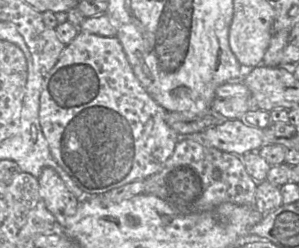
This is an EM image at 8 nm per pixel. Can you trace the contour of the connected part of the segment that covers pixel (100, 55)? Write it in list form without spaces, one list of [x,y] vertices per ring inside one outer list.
[[[79,31],[77,36],[65,46],[55,66],[44,76],[40,97],[39,118],[50,152],[57,163],[72,178],[74,183],[83,192],[91,196],[101,196],[112,189],[122,187],[128,183],[145,180],[158,173],[163,168],[165,162],[173,154],[176,144],[181,138],[179,134],[167,124],[166,115],[167,111],[160,106],[140,84],[116,36],[104,37],[85,31]]]

